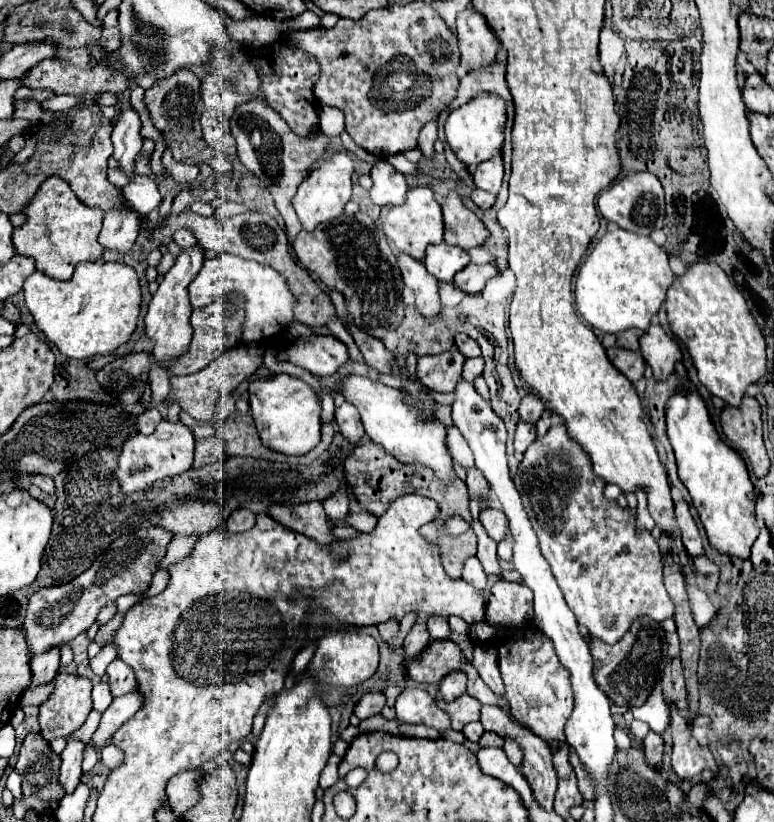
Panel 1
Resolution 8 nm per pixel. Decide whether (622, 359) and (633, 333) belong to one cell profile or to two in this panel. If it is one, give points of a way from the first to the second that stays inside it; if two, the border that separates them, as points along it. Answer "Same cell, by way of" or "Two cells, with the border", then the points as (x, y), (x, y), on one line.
Two cells, with the border (606, 349), (616, 347), (625, 348), (633, 351), (639, 351)

